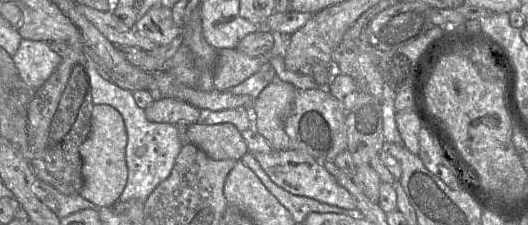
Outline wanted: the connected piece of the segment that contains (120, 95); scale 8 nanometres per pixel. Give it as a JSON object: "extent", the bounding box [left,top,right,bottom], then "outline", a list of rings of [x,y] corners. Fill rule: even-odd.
{"extent":[88,57,181,204],"outline":[[[88,57],[94,104],[110,105],[123,117],[126,132],[126,164],[128,176],[126,186],[118,201],[137,200],[144,204],[155,188],[167,179],[181,149],[179,126],[168,123],[154,123],[147,120],[144,109],[140,108],[129,90],[122,89],[103,78],[93,60]]]}

